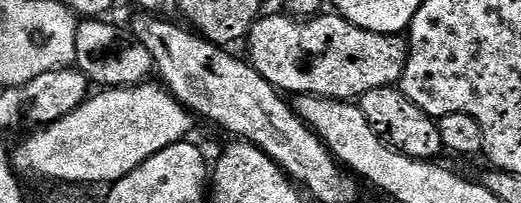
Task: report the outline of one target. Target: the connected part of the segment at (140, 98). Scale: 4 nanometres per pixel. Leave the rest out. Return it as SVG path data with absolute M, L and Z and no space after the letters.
M145 81L134 87L118 87L115 89L104 89L99 93L101 95L93 94L90 98L85 100L82 106L70 113L66 117L62 117L58 121L41 126L24 144L20 147L20 165L18 167L21 172L25 171L28 175L41 175L44 179L57 179L60 183L105 183L111 185L117 183L122 177L126 177L126 173L130 173L134 169L138 169L138 165L142 165L150 157L154 157L154 153L158 153L162 149L166 149L175 143L183 143L189 138L188 135L192 131L192 120L194 115L187 107L184 106L172 93L161 85L159 82Z

